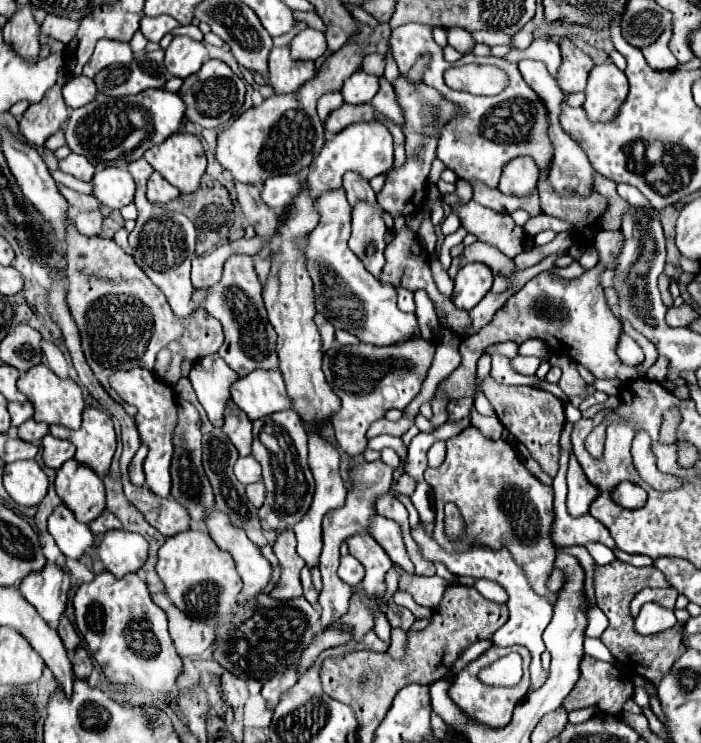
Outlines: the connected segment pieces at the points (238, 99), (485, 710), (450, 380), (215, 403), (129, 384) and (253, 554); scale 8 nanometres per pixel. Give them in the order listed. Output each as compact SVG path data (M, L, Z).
M205 61L203 67L183 79L183 87L179 89L179 97L185 103L185 117L201 129L223 129L233 121L233 117L241 111L245 101L245 83L231 71L231 67L223 61Z
M491 647L489 651L485 651L479 659L475 659L473 663L469 663L453 681L451 689L449 689L449 695L451 695L451 701L469 717L469 719L475 719L477 723L487 723L489 727L505 727L509 721L511 721L511 715L513 715L513 709L515 705L527 695L529 691L529 651L525 647L513 647L517 653L521 653L523 657L523 681L515 687L489 687L485 683L481 683L477 679L477 673L485 667L485 665L491 665L493 661L497 661L499 657L507 655L507 649L503 647Z
M595 265L593 269L571 281L565 281L553 273L539 273L535 279L523 285L519 293L511 295L507 303L493 315L491 323L487 323L471 339L469 337L463 339L461 343L463 363L443 383L447 397L475 399L477 359L481 357L481 349L499 341L523 343L527 339L541 339L549 345L551 353L567 355L575 363L583 363L597 379L619 379L619 381L635 379L637 369L625 365L621 359L617 359L615 353L619 335L623 333L623 325L605 303L603 287L599 285L597 279L601 271L603 267Z
M217 353L193 363L189 381L209 421L215 427L223 427L223 413L225 413L225 403L229 399L229 387L237 379L239 375Z
M133 367L127 371L115 371L109 377L109 385L117 391L117 395L137 407L135 415L135 425L141 437L141 443L147 445L149 453L145 457L145 475L147 475L147 487L159 495L159 497L169 497L171 491L171 459L173 459L173 431L177 423L177 395L171 385L161 381L153 371L147 371L143 367Z
M209 511L205 523L213 541L223 551L229 551L235 559L237 571L245 583L243 597L249 601L257 599L257 595L263 593L263 589L271 581L271 563L261 555L261 549L253 541L249 541L245 531L235 527L221 511Z

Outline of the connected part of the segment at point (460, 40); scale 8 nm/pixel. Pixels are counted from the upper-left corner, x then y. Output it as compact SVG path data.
M449 29L449 45L455 47L459 53L467 55L473 51L473 47L477 45L475 39L471 39L471 33L465 29Z

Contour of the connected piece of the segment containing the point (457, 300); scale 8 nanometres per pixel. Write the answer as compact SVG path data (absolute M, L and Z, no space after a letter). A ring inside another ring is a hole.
M483 263L465 265L453 279L455 287L451 293L451 301L457 309L469 311L473 309L491 289L493 271Z

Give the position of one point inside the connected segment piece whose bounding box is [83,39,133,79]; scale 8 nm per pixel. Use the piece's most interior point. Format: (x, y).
(107, 52)

